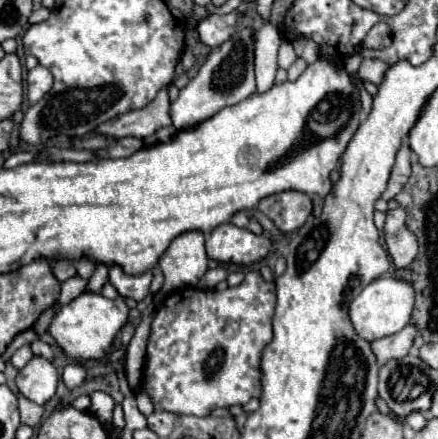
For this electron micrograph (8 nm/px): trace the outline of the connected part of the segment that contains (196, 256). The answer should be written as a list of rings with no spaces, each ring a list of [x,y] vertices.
[[[200,231],[182,233],[164,251],[158,265],[164,273],[164,293],[172,293],[182,287],[196,287],[202,275],[208,271],[204,235]]]

